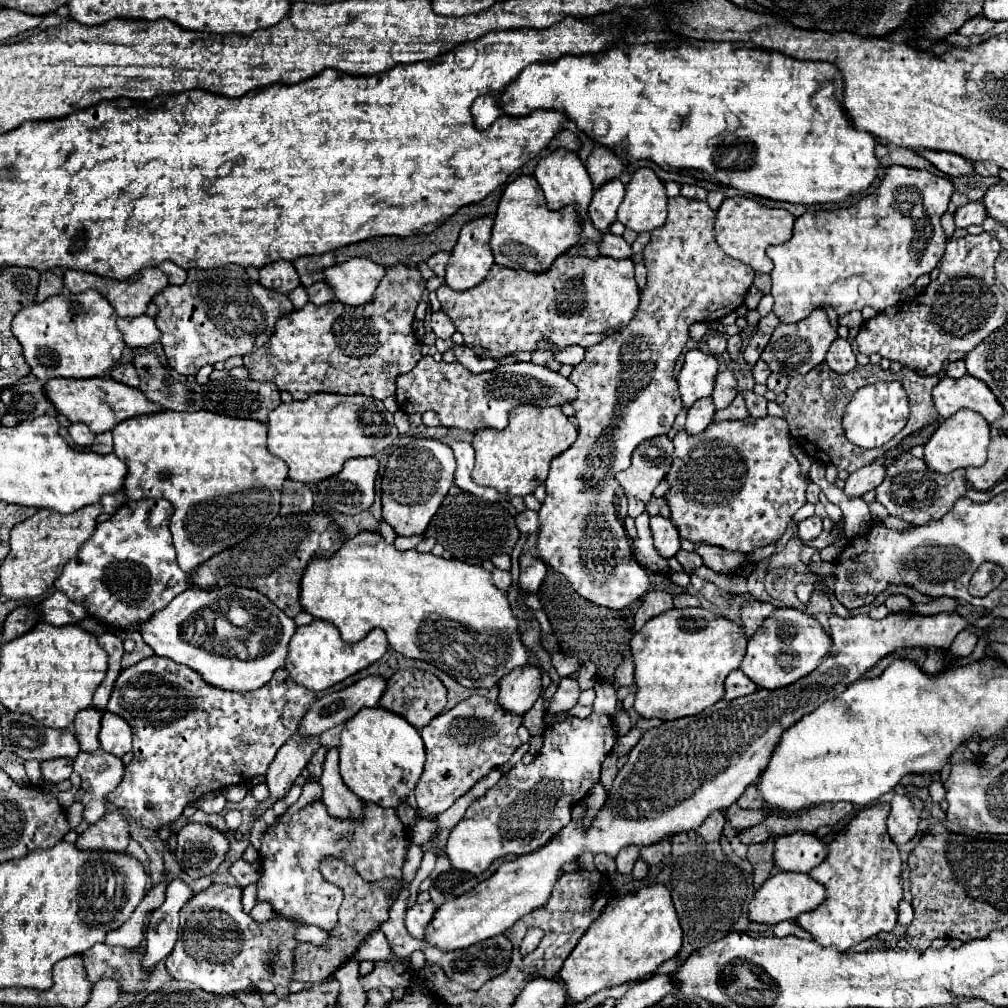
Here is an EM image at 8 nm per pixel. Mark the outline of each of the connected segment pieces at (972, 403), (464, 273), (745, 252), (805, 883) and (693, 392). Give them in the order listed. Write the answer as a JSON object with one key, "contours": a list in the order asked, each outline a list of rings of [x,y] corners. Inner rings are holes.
{"contours":[[[[968,374],[960,380],[944,376],[932,390],[932,400],[942,418],[952,416],[960,408],[974,410],[982,414],[988,422],[994,422],[1004,414],[1004,408],[996,402],[988,386]]],[[[482,216],[470,220],[460,230],[460,238],[446,266],[446,284],[452,290],[470,290],[486,278],[490,266],[494,264],[490,252],[492,226],[494,218]]],[[[736,196],[736,198],[726,198],[718,210],[716,216],[716,228],[714,236],[718,246],[722,246],[724,252],[728,252],[732,258],[752,266],[756,272],[770,274],[774,264],[766,256],[766,248],[772,244],[782,244],[792,238],[792,226],[794,226],[794,216],[786,210],[772,210],[766,208],[754,200]]],[[[776,872],[774,876],[770,876],[756,890],[756,894],[754,894],[754,898],[748,906],[748,918],[752,922],[758,922],[758,924],[776,926],[782,920],[794,920],[802,912],[814,910],[816,906],[820,906],[822,900],[824,900],[824,886],[820,886],[818,882],[812,882],[808,878],[808,874],[802,874],[802,872]]],[[[702,350],[686,352],[684,366],[678,374],[678,386],[684,406],[690,408],[696,400],[712,396],[718,374],[718,360]]]]}

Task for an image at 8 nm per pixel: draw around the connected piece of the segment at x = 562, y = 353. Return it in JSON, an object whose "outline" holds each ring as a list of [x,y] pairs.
{"outline":[[[568,346],[568,350],[550,350],[550,352],[562,364],[576,366],[576,364],[580,364],[584,360],[584,348],[580,348],[580,346]]]}

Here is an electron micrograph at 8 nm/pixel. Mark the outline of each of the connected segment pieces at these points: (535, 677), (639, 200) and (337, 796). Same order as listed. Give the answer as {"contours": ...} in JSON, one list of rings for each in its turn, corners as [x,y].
{"contours":[[[[522,666],[500,680],[498,702],[514,714],[526,714],[542,692],[542,670],[538,666]]],[[[640,168],[632,174],[624,202],[618,208],[618,220],[634,232],[650,232],[666,222],[666,188],[650,168]]],[[[330,748],[324,762],[322,772],[322,802],[326,804],[326,810],[330,816],[338,820],[360,820],[364,814],[364,804],[348,786],[344,786],[340,770],[338,770],[338,748]]]]}

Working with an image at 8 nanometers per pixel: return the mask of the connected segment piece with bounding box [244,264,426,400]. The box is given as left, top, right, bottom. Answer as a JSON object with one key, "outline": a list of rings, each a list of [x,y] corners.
{"outline":[[[396,264],[386,268],[386,276],[378,284],[374,298],[364,306],[344,306],[340,302],[330,302],[324,306],[314,306],[308,302],[302,310],[286,314],[276,324],[276,334],[268,340],[268,346],[254,350],[244,356],[244,366],[250,372],[250,380],[274,382],[280,392],[290,392],[294,400],[306,400],[318,392],[330,394],[364,394],[376,400],[384,400],[396,394],[396,378],[410,372],[420,354],[420,342],[412,332],[414,310],[426,288],[426,280],[420,276],[418,266]]]}

